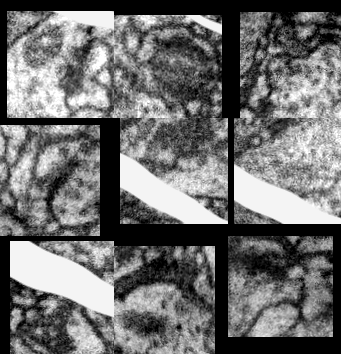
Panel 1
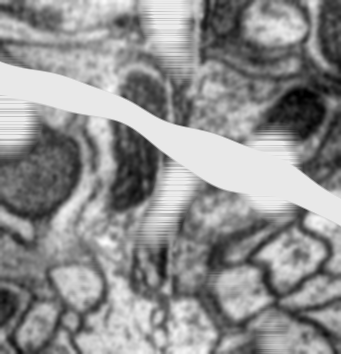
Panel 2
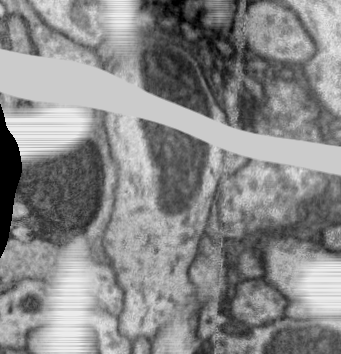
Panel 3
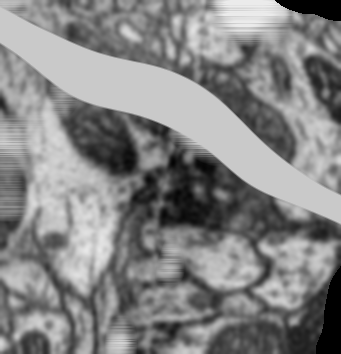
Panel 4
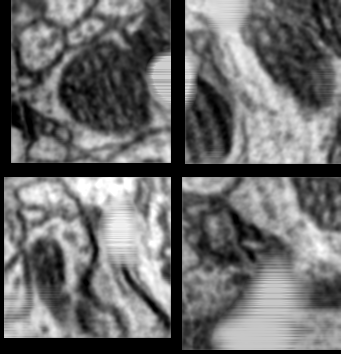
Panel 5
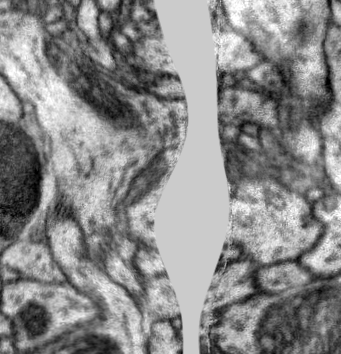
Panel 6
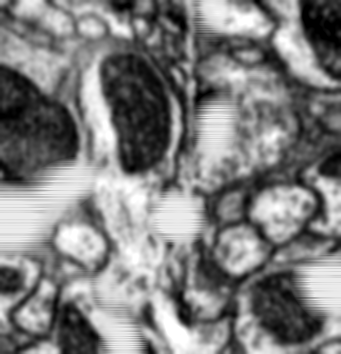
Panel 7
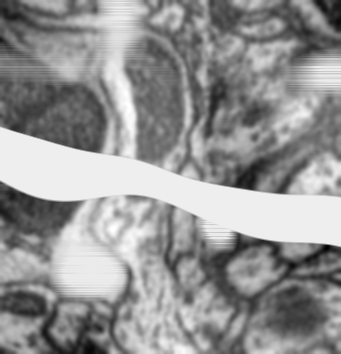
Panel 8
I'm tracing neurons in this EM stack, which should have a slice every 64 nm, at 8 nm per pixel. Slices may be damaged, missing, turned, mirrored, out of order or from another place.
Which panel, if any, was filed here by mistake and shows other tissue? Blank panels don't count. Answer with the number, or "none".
1

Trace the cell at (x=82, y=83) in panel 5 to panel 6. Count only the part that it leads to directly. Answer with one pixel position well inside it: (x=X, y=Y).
(x=309, y=339)

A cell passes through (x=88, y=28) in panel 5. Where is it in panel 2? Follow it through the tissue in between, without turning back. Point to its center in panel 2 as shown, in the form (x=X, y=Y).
(x=319, y=291)

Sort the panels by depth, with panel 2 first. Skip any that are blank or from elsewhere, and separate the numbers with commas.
2, 8, 7, 3, 5, 4, 6

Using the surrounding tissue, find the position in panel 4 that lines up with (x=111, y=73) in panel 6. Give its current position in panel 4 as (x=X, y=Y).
(x=139, y=55)

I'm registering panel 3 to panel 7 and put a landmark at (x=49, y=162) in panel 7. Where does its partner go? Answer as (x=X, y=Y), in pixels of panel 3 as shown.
(x=81, y=202)

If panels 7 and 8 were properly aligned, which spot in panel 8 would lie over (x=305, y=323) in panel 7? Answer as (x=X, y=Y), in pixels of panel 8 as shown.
(x=312, y=327)

